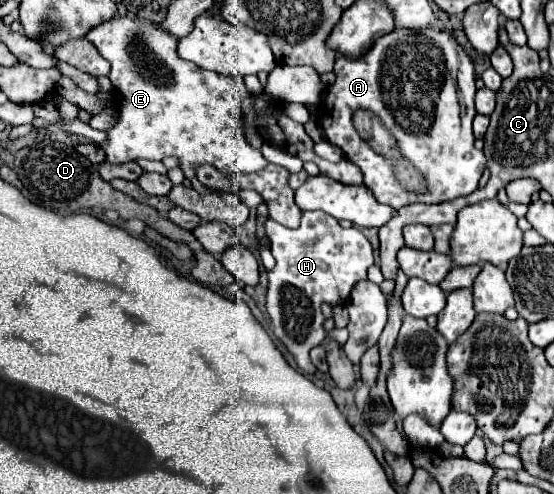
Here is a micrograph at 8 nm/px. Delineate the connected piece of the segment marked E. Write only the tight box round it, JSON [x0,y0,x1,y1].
[85,16,269,178]

